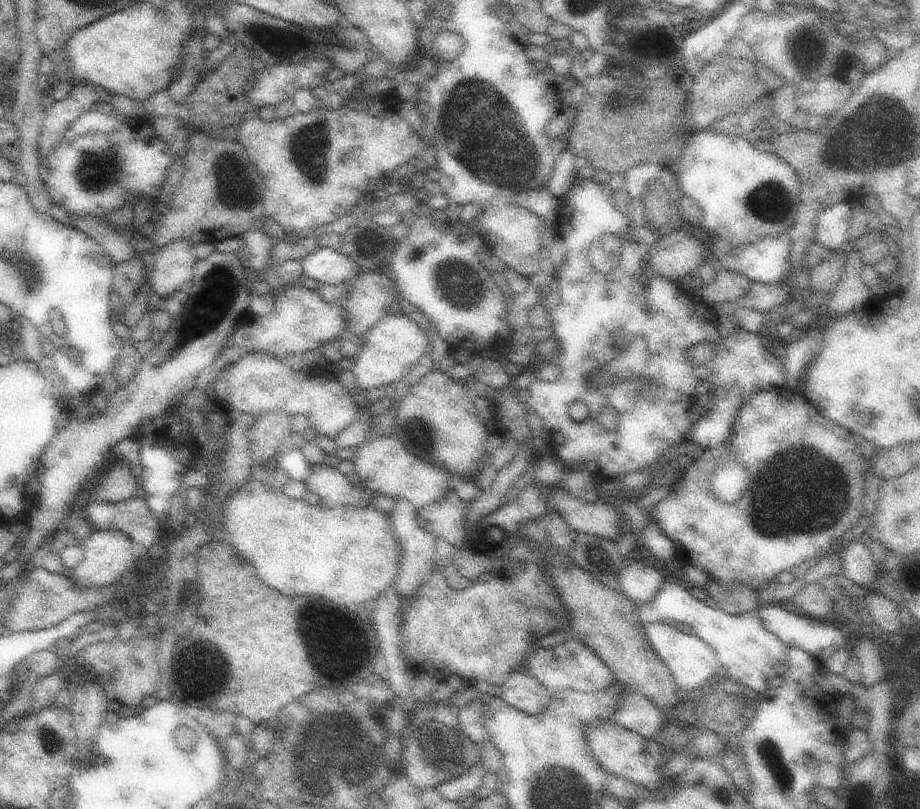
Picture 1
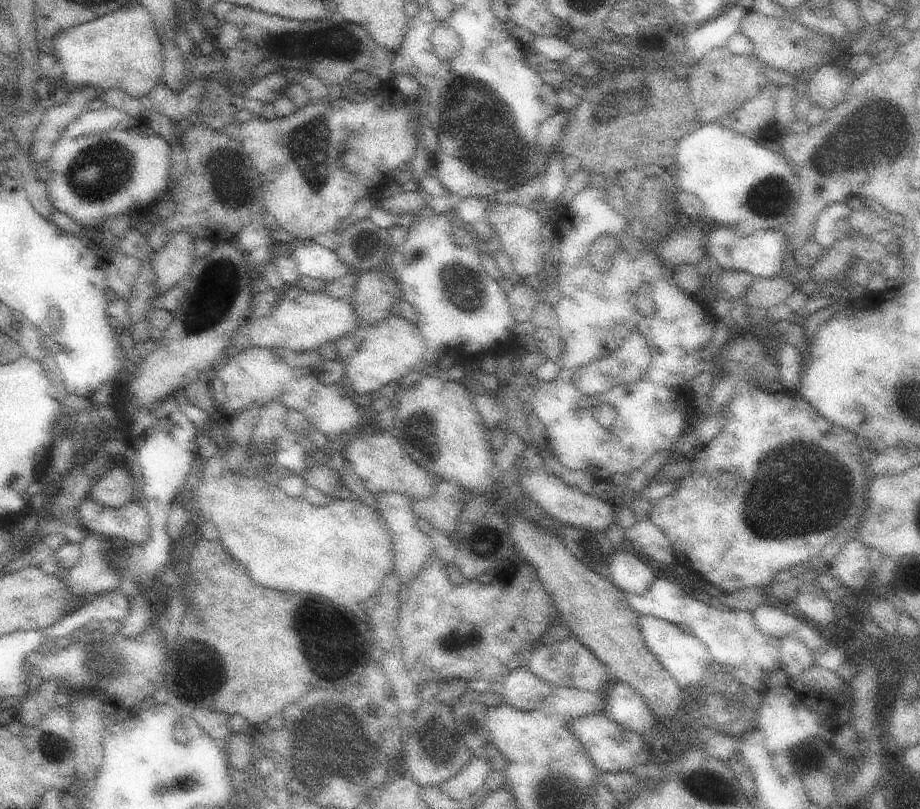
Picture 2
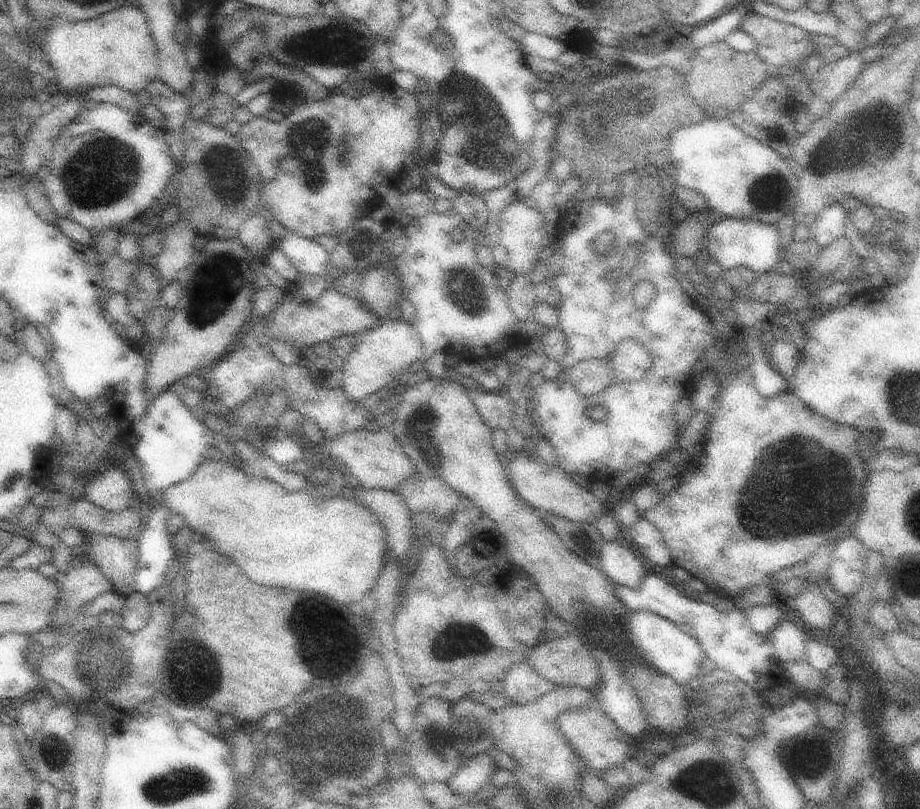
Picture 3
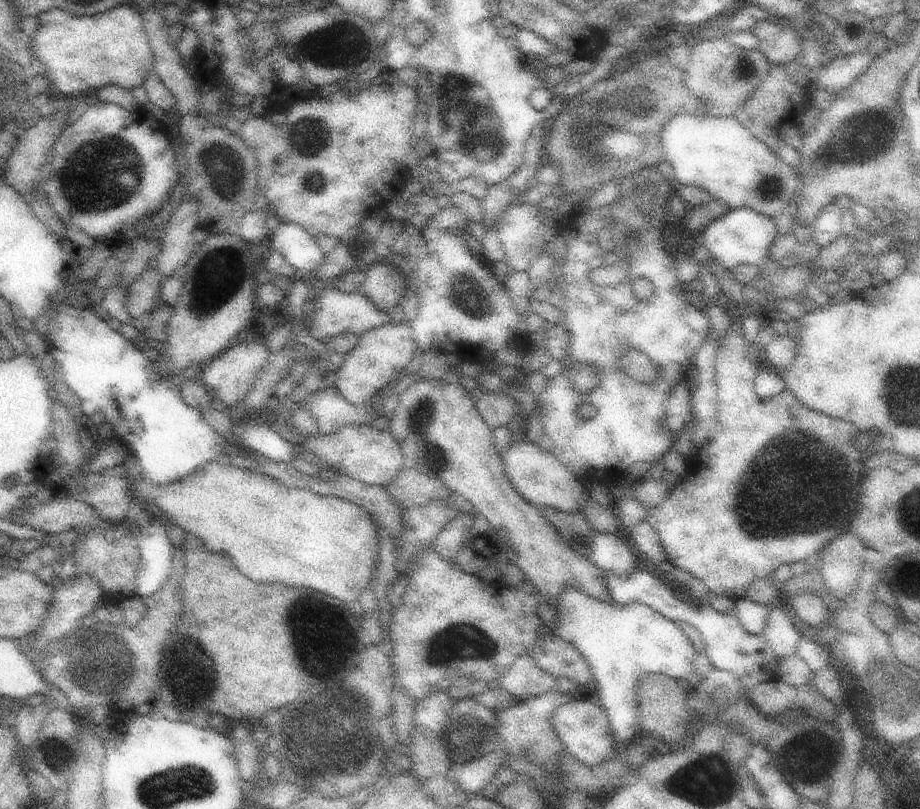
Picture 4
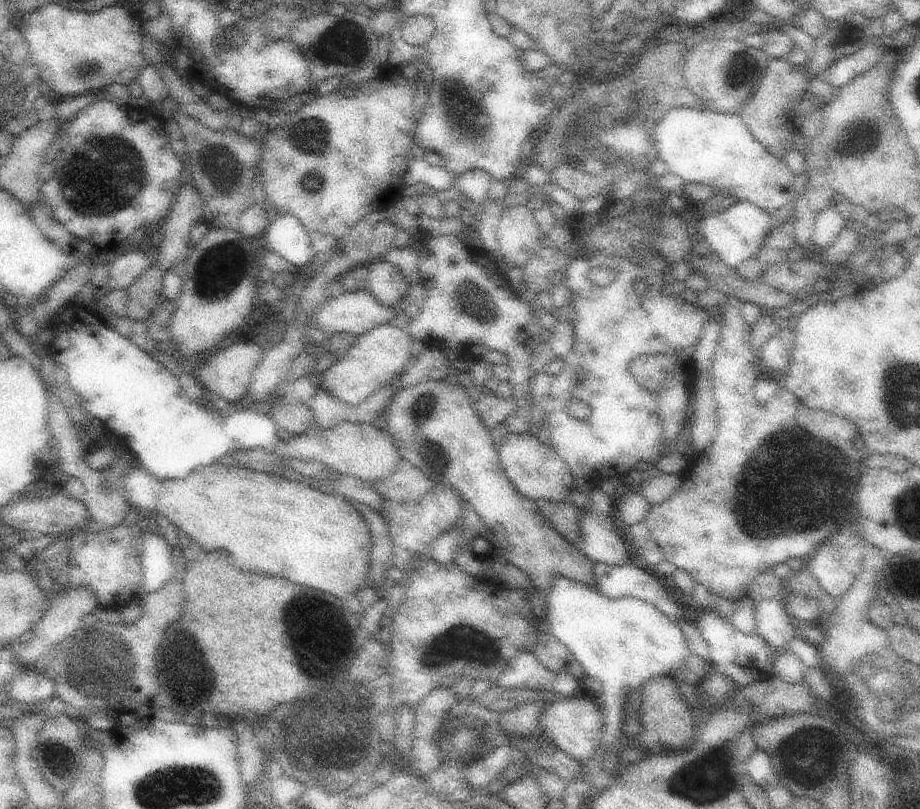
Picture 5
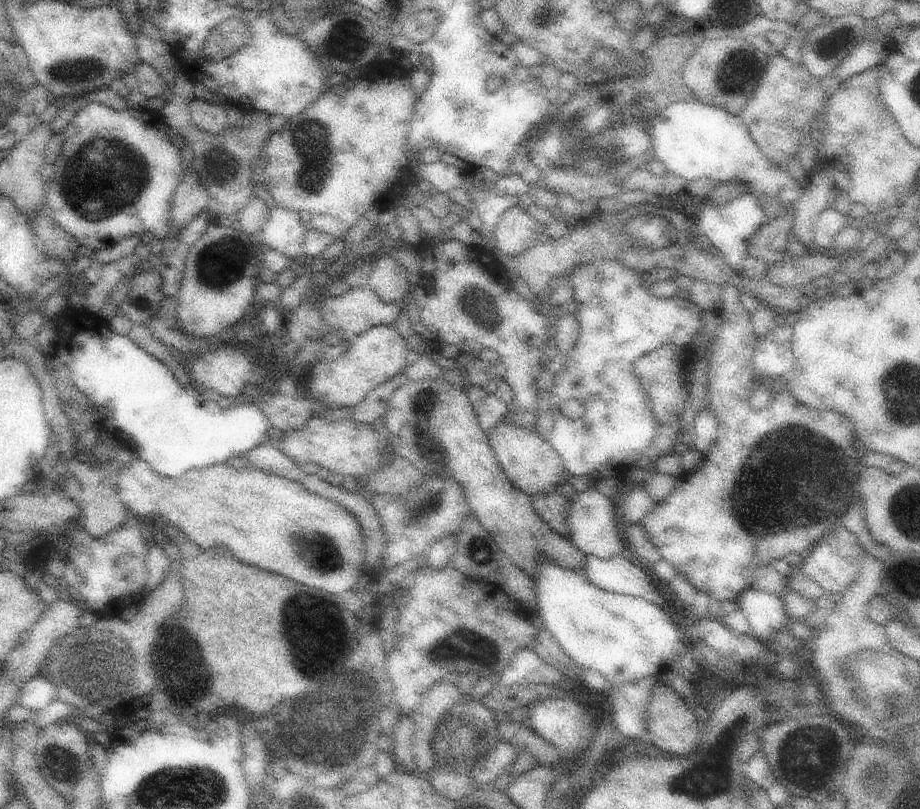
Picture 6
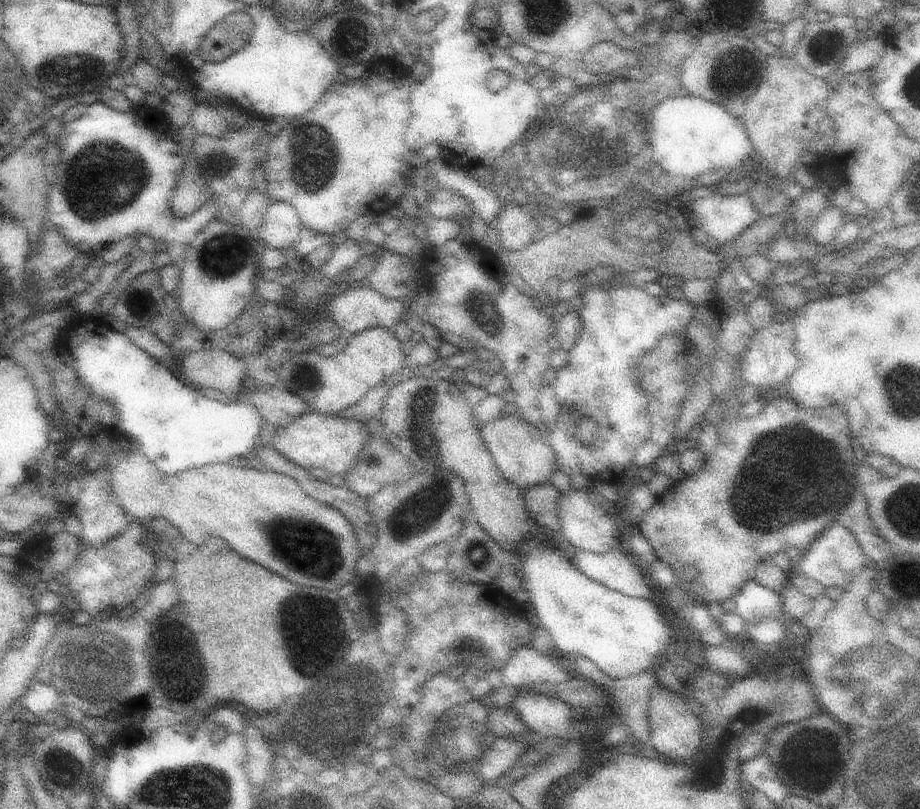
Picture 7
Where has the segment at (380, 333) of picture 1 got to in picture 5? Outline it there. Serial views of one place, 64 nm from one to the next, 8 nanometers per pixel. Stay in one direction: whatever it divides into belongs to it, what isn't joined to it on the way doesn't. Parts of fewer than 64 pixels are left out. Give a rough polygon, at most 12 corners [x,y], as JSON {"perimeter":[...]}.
{"perimeter":[[383,324],[323,372],[351,406],[411,366],[411,332]]}

